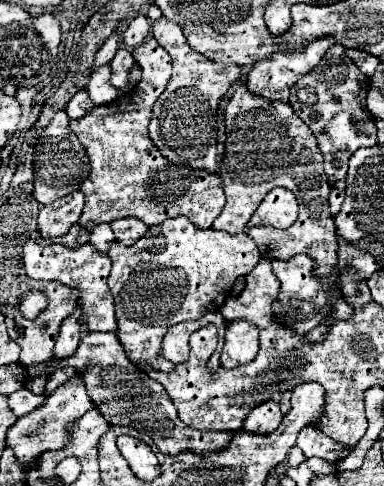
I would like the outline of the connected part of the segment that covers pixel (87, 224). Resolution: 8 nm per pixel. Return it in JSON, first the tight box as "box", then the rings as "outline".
{"box":[70,38,226,232],"outline":[[[154,38],[142,42],[138,48],[134,48],[132,56],[134,56],[136,64],[142,68],[144,78],[140,80],[140,84],[136,88],[132,88],[130,92],[126,92],[126,96],[116,98],[112,102],[112,106],[110,104],[94,106],[92,110],[88,110],[88,114],[84,118],[70,120],[72,132],[78,136],[80,144],[84,146],[84,150],[88,152],[88,158],[90,158],[90,176],[80,186],[86,202],[78,224],[90,232],[94,226],[98,226],[102,222],[110,224],[112,220],[118,220],[118,218],[138,218],[148,226],[156,226],[168,218],[186,216],[198,228],[210,228],[226,204],[220,178],[216,174],[208,174],[206,170],[190,170],[184,166],[174,166],[172,162],[168,162],[160,156],[160,152],[156,150],[156,146],[152,144],[152,140],[148,136],[152,104],[164,92],[164,88],[170,80],[170,72],[172,72],[170,56]]]}

